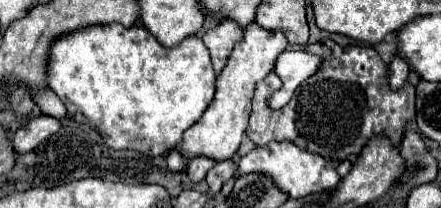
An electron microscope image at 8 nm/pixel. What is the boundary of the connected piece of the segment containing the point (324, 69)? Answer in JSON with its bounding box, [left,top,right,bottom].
[247,47,415,161]

